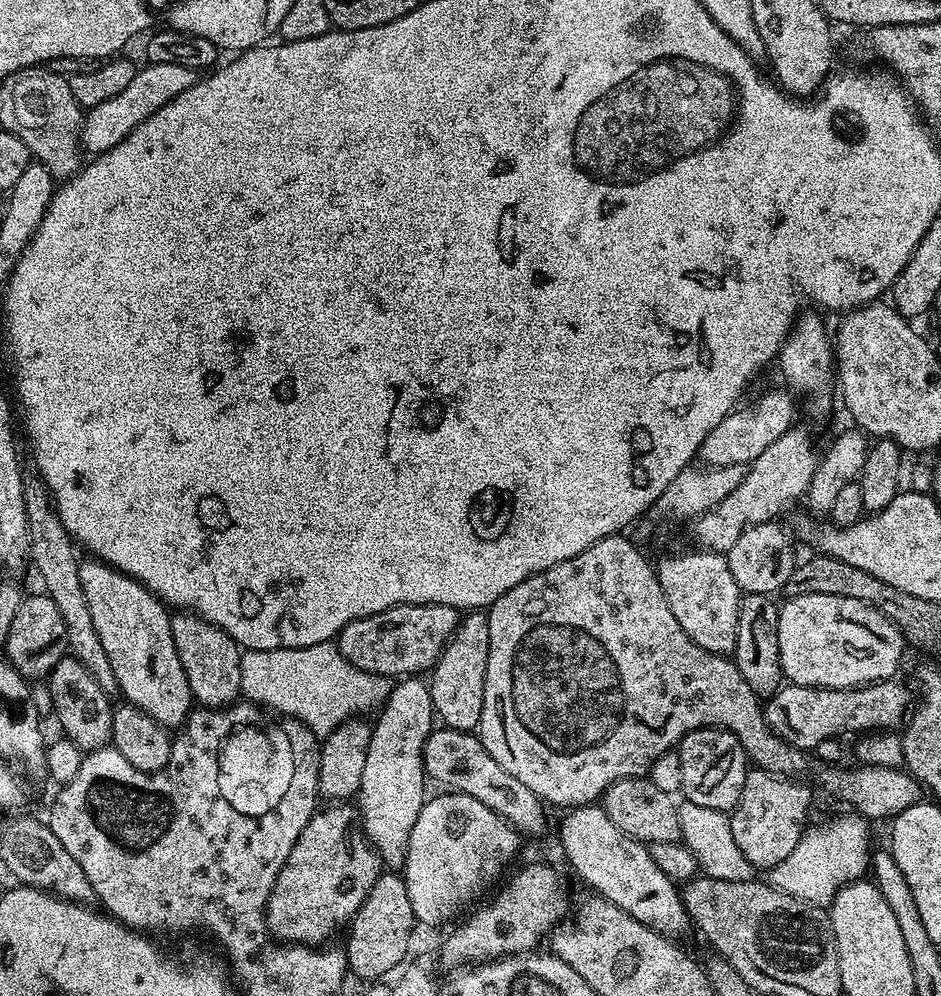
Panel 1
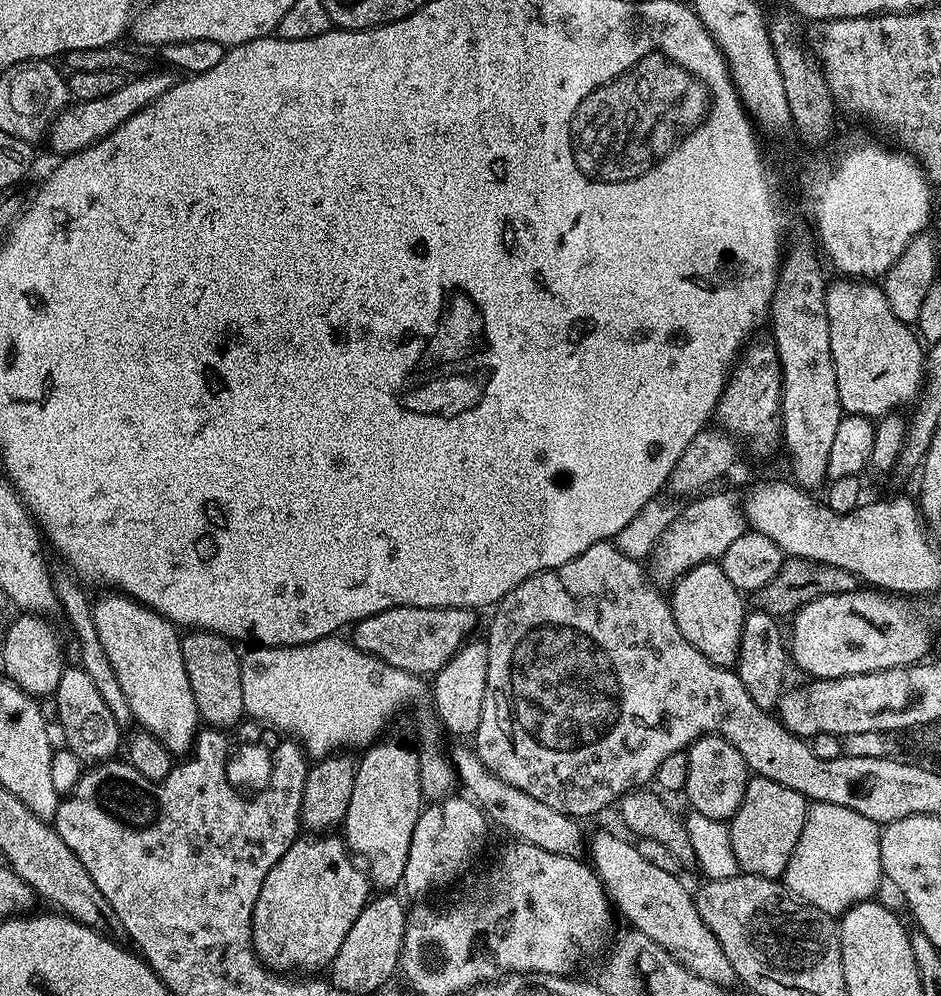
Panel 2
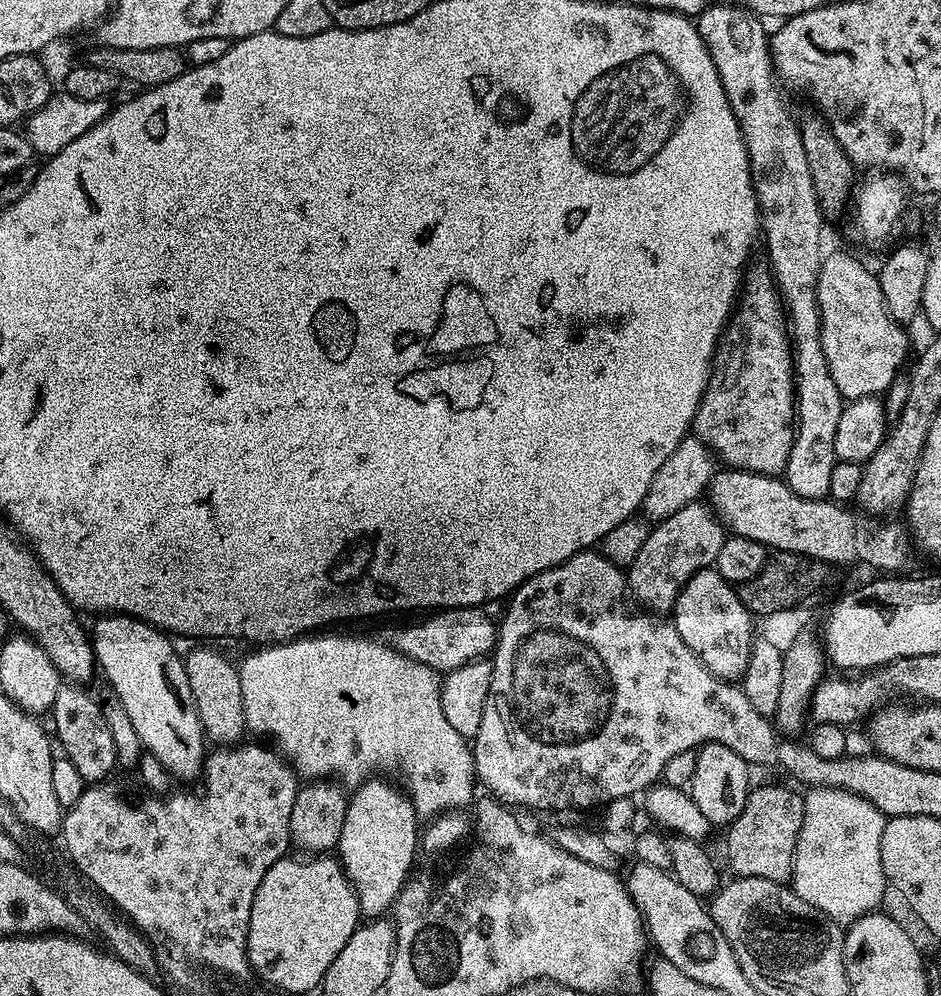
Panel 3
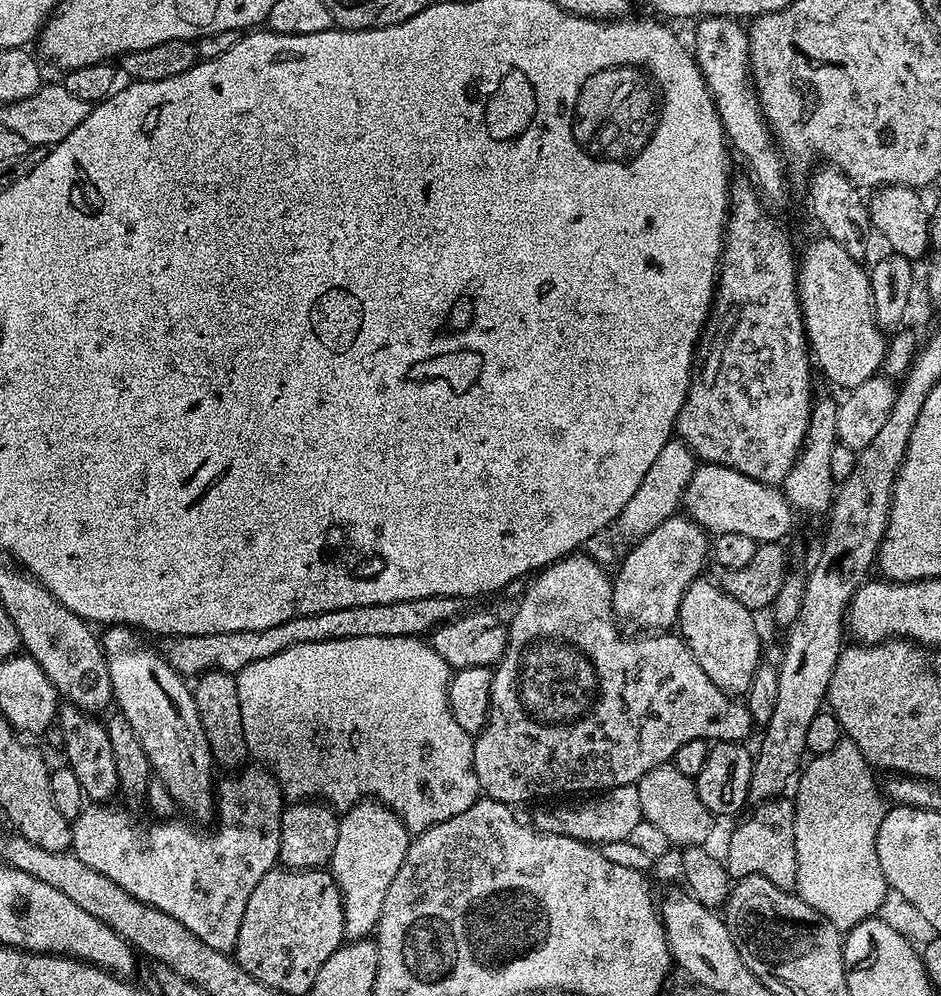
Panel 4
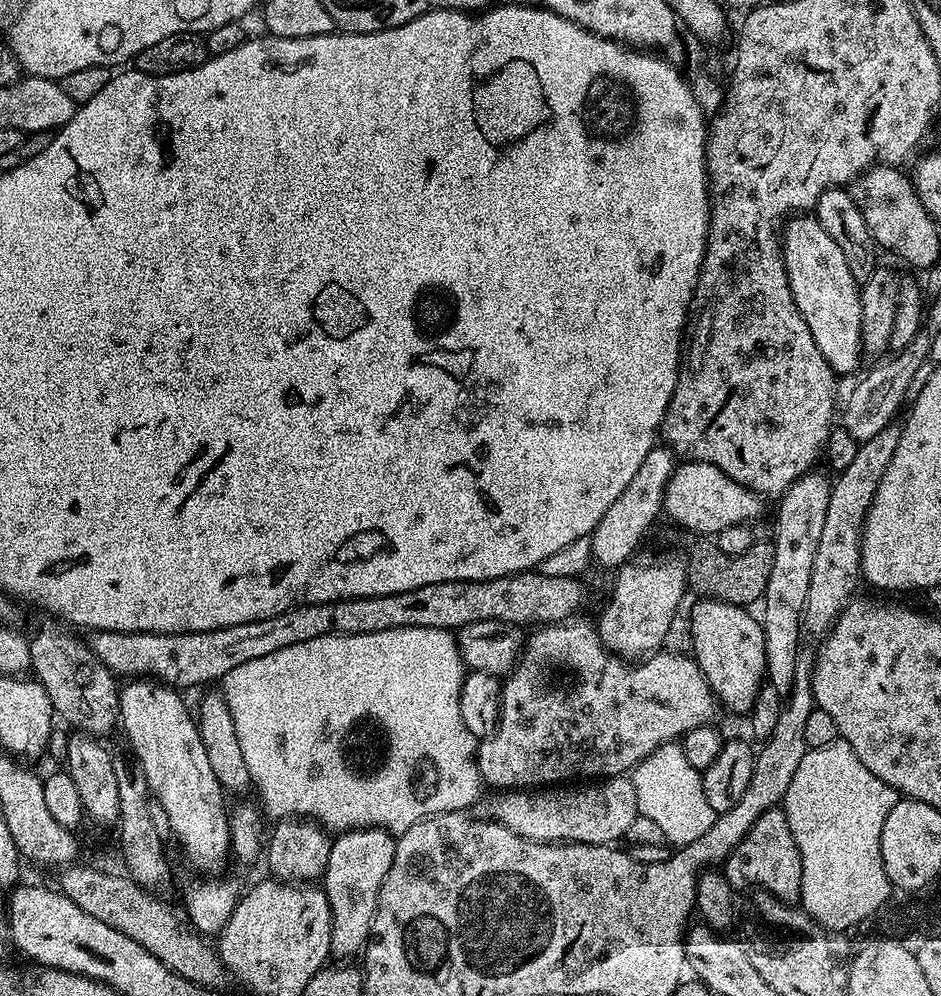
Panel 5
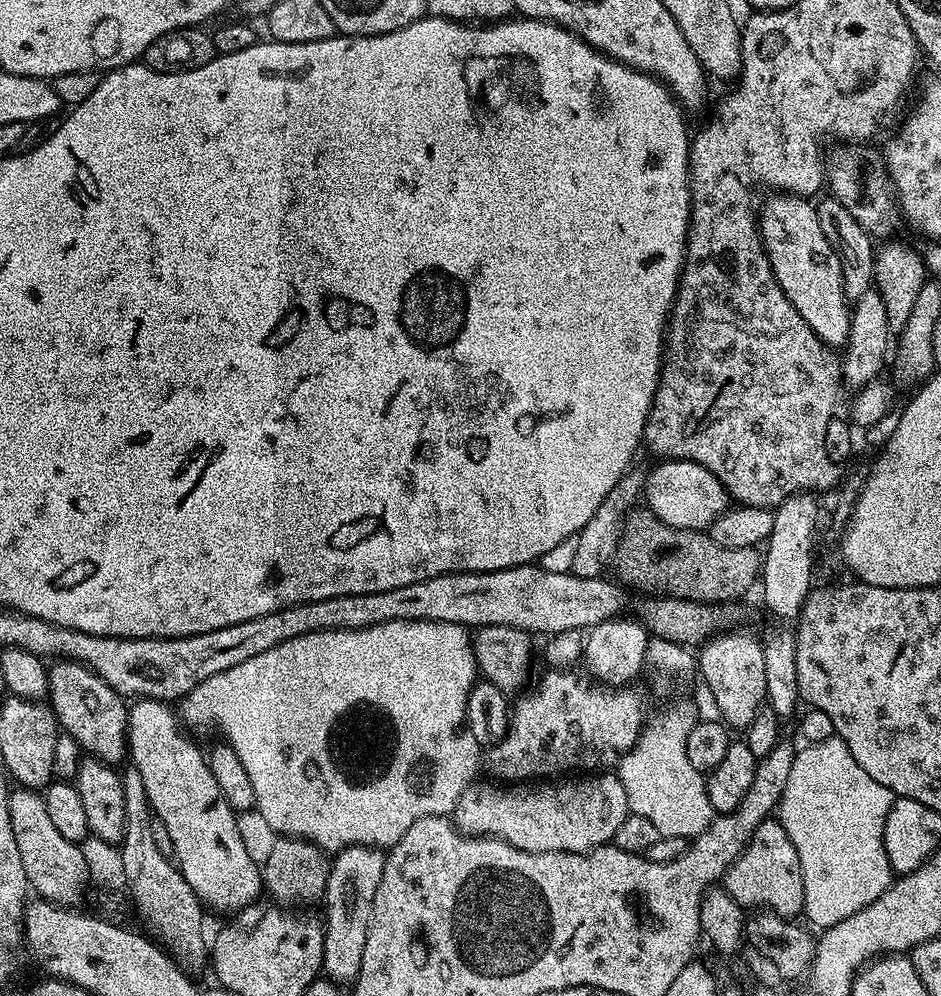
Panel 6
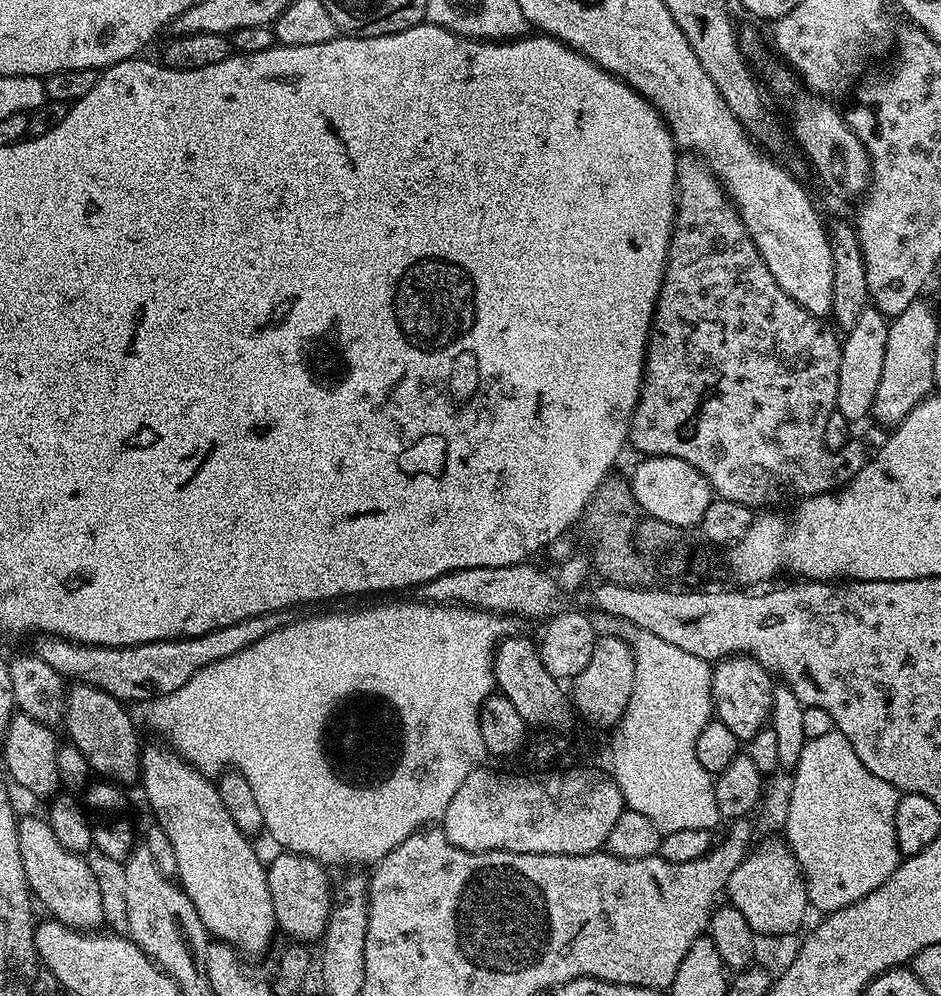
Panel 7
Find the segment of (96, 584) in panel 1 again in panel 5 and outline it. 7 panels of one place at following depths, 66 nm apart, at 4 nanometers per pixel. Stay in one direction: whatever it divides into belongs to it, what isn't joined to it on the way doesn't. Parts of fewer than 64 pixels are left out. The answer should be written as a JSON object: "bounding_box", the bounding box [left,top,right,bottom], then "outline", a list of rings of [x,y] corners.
{"bounding_box":[120,678,232,874],"outline":[[[136,678],[120,688],[120,724],[128,731],[128,740],[132,743],[131,753],[146,770],[146,782],[150,786],[154,799],[162,802],[166,809],[166,818],[170,818],[172,836],[184,847],[192,864],[201,868],[201,873],[212,874],[230,860],[232,851],[232,827],[228,821],[230,804],[227,804],[224,787],[214,778],[214,769],[206,758],[206,746],[202,746],[200,731],[196,725],[193,709],[184,705],[179,691],[161,684],[151,678]]]}

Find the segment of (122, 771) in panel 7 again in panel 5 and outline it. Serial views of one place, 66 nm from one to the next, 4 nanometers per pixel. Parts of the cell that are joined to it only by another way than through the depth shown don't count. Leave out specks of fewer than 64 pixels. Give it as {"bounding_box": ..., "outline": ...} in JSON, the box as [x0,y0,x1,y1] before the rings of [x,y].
{"bounding_box":[28,624,120,734],"outline":[[[44,624],[36,633],[31,633],[28,642],[31,671],[46,690],[52,711],[59,719],[61,716],[66,723],[76,727],[73,729],[88,734],[108,732],[120,724],[120,688],[117,677],[113,676],[109,668],[102,666],[87,643],[72,633],[75,631],[56,624]]]}

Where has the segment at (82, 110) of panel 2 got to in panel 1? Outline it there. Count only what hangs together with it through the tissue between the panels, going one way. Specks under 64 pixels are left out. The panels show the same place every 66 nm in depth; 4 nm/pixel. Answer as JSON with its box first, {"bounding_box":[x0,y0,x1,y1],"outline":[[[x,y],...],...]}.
{"bounding_box":[78,62,198,154],"outline":[[[170,62],[145,63],[143,67],[134,74],[134,82],[130,82],[130,86],[122,90],[122,94],[114,94],[114,98],[106,98],[106,102],[98,102],[98,106],[83,113],[78,143],[85,153],[99,154],[118,146],[118,142],[122,142],[122,138],[126,138],[138,125],[146,122],[150,114],[166,106],[166,102],[185,92],[198,79],[193,69],[186,66],[170,66]]]}

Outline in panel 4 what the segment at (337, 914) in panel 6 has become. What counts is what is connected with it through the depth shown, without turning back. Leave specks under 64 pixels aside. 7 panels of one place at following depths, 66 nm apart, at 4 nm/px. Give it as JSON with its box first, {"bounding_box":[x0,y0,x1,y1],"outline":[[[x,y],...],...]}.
{"bounding_box":[330,802,410,941],"outline":[[[361,802],[352,805],[340,816],[338,826],[338,842],[334,846],[330,871],[336,879],[336,885],[342,898],[344,911],[344,934],[349,941],[362,940],[371,937],[380,925],[382,918],[382,902],[386,902],[386,890],[390,890],[390,882],[402,866],[406,858],[406,850],[410,843],[410,833],[400,817],[384,804],[379,802]]]}

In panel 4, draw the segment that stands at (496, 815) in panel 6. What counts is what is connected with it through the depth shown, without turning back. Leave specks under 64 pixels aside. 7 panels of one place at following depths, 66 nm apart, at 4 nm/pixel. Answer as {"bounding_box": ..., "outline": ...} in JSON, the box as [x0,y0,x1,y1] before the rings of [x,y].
{"bounding_box":[534,784,643,846],"outline":[[[627,784],[626,786],[611,788],[607,794],[596,794],[591,798],[584,798],[581,804],[564,804],[568,802],[560,802],[557,808],[549,810],[545,816],[540,816],[534,820],[535,827],[546,831],[553,832],[559,836],[569,836],[575,840],[582,840],[585,844],[599,846],[609,844],[610,842],[618,842],[627,840],[634,827],[638,826],[638,822],[643,819],[640,804],[640,794],[637,785]]]}

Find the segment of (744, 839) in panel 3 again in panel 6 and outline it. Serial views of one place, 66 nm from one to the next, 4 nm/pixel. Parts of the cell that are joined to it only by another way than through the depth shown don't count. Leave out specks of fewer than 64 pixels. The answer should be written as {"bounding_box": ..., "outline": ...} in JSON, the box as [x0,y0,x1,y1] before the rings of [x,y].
{"bounding_box":[722,819,804,918],"outline":[[[766,819],[754,830],[750,843],[729,866],[722,887],[745,910],[767,910],[785,918],[796,918],[803,913],[804,883],[798,850],[794,850],[794,842],[790,842],[790,834],[786,834],[779,819]]]}

